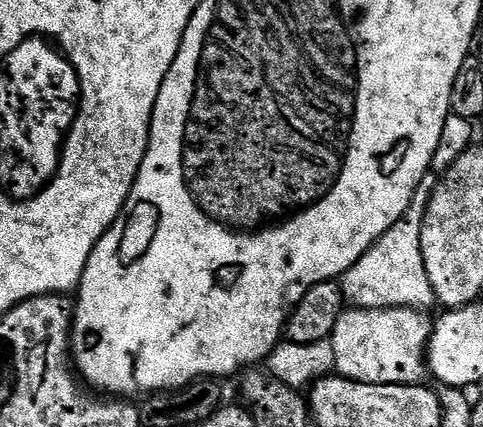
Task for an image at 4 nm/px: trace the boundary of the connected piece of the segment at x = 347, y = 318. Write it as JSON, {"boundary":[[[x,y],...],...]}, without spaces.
{"boundary":[[[352,307],[338,317],[330,342],[336,358],[335,370],[358,383],[416,385],[426,375],[426,352],[433,320],[415,307]]]}

